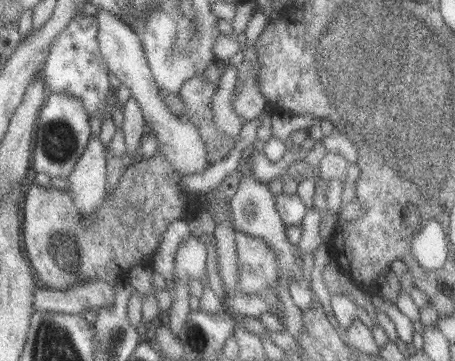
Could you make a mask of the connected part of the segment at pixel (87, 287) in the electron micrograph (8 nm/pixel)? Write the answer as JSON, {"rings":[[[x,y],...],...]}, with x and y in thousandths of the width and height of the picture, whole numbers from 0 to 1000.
{"rings":[[[224,773],[178,781],[143,803],[108,803],[77,792],[70,803],[70,864],[116,864],[174,873],[193,853],[233,859],[253,820],[253,792],[235,792]]]}

